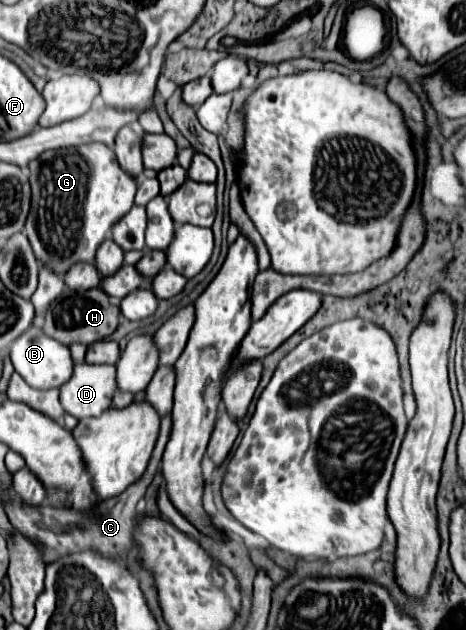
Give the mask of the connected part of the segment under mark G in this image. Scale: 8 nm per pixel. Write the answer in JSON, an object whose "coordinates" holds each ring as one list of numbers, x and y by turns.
{"coordinates":[[84,144,76,148,50,150,28,164,32,206,26,218,24,232,32,244,38,262,56,274,66,274,76,262,94,262,98,246,108,238,112,226,132,208,136,180,122,172,112,148,104,144]]}

